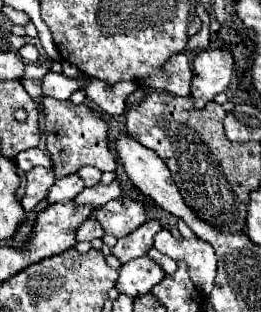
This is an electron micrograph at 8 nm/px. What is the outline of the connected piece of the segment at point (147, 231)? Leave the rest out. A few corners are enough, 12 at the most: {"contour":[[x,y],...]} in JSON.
{"contour":[[146,220],[120,238],[112,254],[130,262],[152,246],[162,230],[158,220]]}

